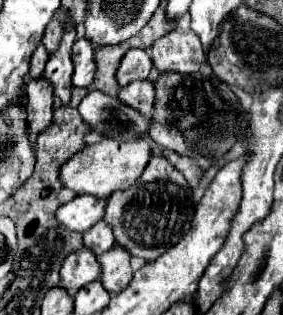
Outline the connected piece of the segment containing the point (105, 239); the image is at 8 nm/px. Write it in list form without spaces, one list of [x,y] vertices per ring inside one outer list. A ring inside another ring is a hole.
[[[96,222],[88,232],[84,232],[84,246],[96,254],[102,254],[114,246],[114,232],[108,222]]]

